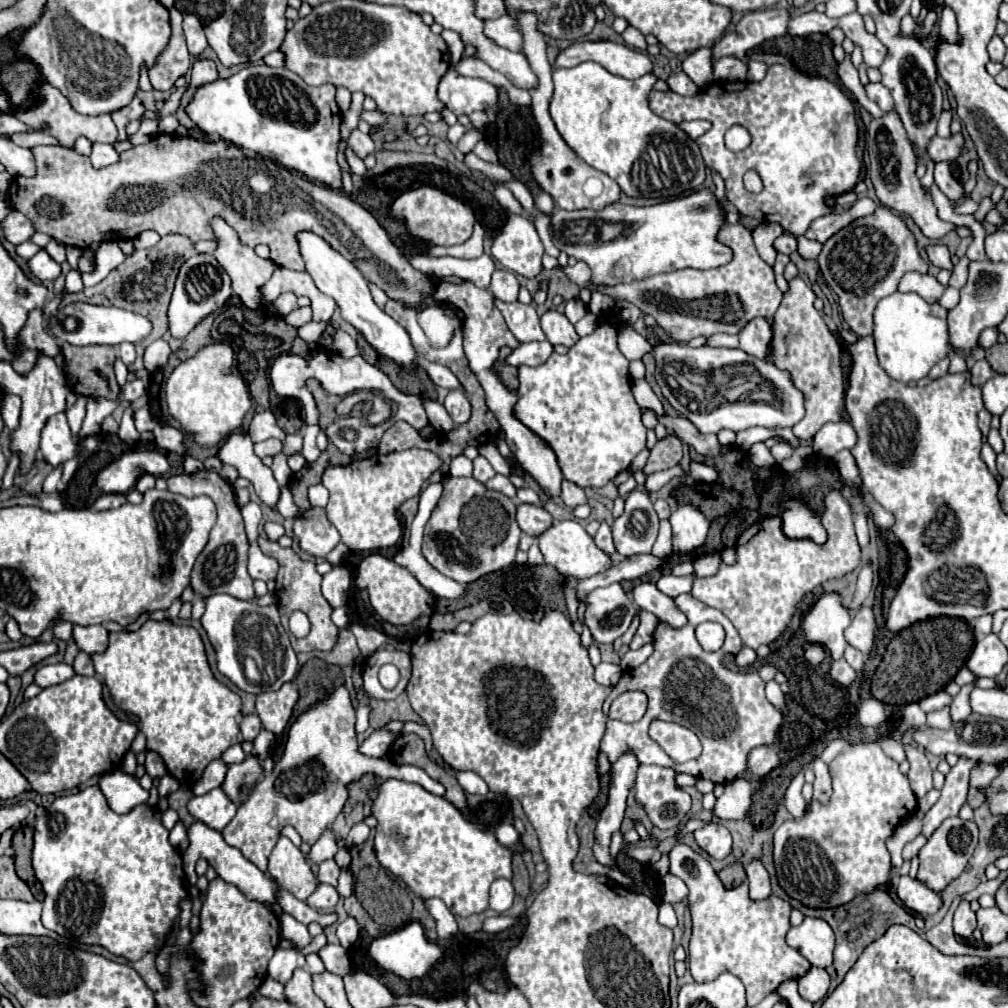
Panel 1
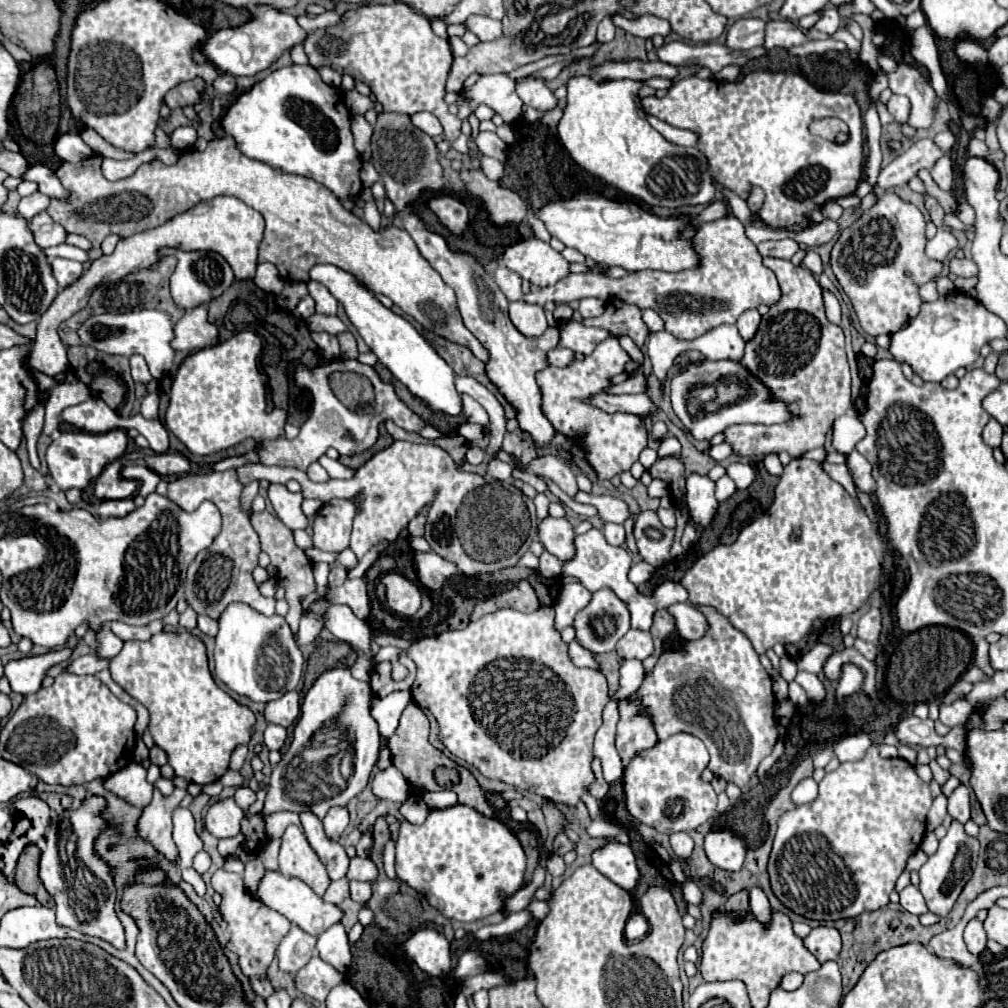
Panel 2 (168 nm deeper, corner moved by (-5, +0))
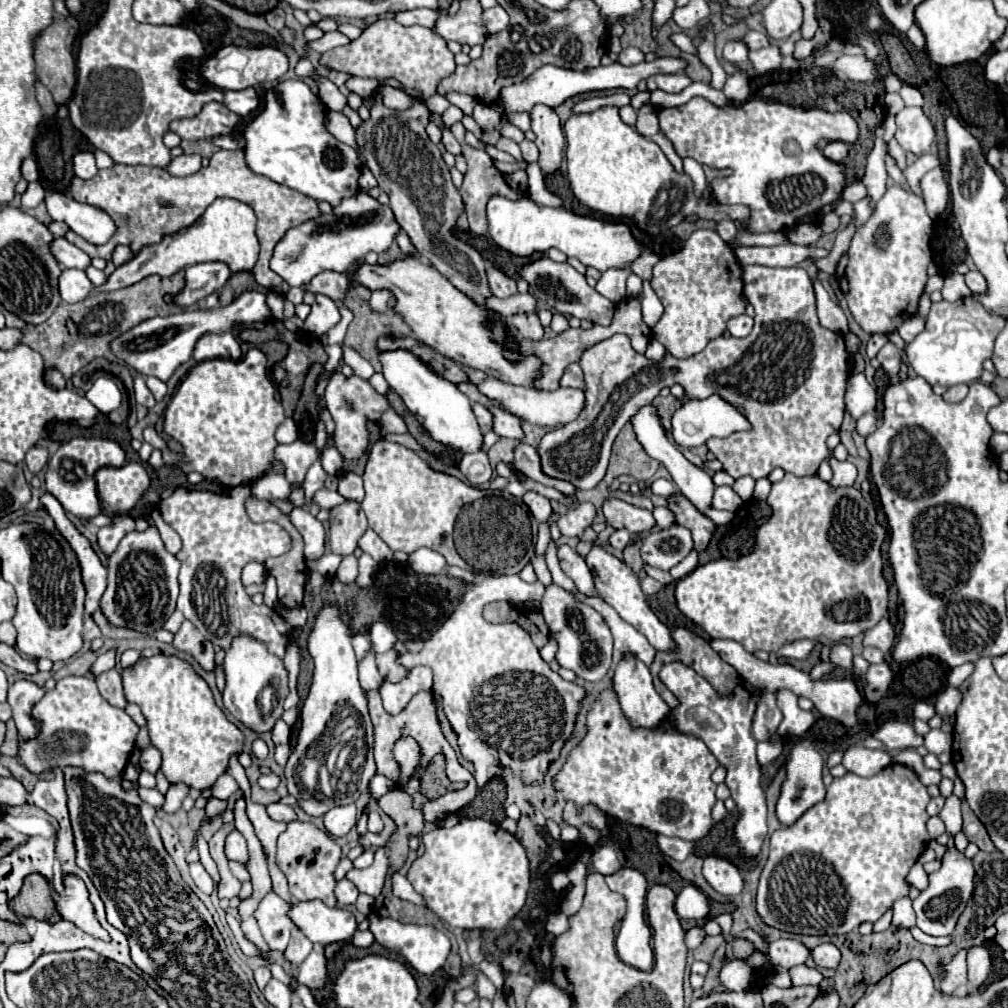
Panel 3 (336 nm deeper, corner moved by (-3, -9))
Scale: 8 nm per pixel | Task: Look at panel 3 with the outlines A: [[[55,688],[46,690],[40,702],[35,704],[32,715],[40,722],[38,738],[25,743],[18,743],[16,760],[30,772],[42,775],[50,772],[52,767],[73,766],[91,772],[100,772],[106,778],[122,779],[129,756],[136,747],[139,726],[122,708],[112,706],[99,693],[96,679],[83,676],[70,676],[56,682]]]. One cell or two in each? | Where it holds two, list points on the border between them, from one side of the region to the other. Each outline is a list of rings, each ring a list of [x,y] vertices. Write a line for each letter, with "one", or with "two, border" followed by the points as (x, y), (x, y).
A: one

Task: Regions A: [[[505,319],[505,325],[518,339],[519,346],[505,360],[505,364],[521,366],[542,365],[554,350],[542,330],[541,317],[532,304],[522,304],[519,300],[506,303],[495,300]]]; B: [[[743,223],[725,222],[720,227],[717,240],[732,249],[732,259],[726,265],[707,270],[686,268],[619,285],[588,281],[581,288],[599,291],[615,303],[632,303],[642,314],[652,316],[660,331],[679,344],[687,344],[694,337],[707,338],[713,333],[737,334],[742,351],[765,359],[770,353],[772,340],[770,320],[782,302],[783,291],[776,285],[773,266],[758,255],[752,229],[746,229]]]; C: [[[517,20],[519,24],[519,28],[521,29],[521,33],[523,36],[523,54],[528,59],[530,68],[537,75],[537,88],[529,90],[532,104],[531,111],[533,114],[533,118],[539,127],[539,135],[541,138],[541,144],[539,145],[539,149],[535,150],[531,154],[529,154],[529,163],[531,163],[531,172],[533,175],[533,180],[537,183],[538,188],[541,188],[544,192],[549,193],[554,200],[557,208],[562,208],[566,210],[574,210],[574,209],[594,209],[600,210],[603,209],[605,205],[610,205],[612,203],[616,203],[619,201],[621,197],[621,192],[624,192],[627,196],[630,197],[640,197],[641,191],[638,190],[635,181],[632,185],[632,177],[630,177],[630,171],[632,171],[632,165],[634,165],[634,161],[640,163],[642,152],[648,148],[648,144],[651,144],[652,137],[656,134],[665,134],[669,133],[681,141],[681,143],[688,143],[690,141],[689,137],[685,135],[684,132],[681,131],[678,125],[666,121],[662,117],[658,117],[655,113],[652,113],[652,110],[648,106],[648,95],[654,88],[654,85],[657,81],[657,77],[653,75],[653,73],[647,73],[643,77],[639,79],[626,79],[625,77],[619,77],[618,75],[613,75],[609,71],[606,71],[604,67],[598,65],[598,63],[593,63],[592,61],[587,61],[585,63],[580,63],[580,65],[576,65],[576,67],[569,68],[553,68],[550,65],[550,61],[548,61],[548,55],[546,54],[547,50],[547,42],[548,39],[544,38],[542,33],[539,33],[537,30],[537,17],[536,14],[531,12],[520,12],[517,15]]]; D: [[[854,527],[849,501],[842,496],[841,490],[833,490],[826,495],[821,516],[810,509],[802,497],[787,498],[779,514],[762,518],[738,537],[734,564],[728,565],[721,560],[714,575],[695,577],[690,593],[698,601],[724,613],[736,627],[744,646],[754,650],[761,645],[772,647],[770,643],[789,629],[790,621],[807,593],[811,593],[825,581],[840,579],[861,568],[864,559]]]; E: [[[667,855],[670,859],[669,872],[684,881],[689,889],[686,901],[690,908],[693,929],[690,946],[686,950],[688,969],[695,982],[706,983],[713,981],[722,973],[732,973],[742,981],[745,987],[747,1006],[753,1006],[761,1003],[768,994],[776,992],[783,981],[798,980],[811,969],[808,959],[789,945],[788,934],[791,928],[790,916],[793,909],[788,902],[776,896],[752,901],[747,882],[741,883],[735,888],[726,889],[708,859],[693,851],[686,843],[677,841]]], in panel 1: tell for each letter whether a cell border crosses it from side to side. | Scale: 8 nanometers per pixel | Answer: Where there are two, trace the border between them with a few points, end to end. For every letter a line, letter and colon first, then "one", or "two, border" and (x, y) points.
A: two, border (546, 340), (532, 341), (519, 342)
B: two, border (770, 319), (756, 316), (737, 334)
C: two, border (553, 68), (553, 92), (548, 112), (557, 132), (587, 164), (609, 175), (621, 191)
D: two, border (780, 513), (782, 531), (789, 538), (808, 537), (817, 543), (826, 539), (820, 516)
E: one

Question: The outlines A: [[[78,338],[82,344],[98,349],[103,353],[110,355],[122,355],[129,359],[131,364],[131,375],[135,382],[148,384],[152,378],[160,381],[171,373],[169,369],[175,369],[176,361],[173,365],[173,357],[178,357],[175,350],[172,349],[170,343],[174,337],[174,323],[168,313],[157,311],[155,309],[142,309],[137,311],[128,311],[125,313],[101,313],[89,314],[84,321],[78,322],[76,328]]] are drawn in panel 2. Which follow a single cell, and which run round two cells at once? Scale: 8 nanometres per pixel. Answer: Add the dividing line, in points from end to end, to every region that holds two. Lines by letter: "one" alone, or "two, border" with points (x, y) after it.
A: two, border (128, 358), (131, 354), (140, 354), (152, 377)

